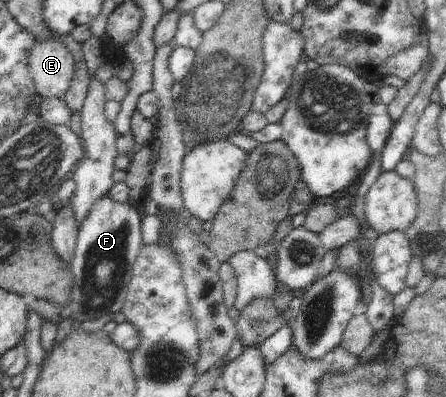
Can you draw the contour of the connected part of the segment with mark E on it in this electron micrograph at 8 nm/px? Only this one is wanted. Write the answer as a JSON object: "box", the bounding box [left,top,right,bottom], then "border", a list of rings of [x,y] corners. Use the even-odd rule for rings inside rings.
{"box":[29,37,75,98],"border":[[[40,37],[29,55],[29,71],[42,98],[64,98],[75,75],[75,57],[56,40]]]}

